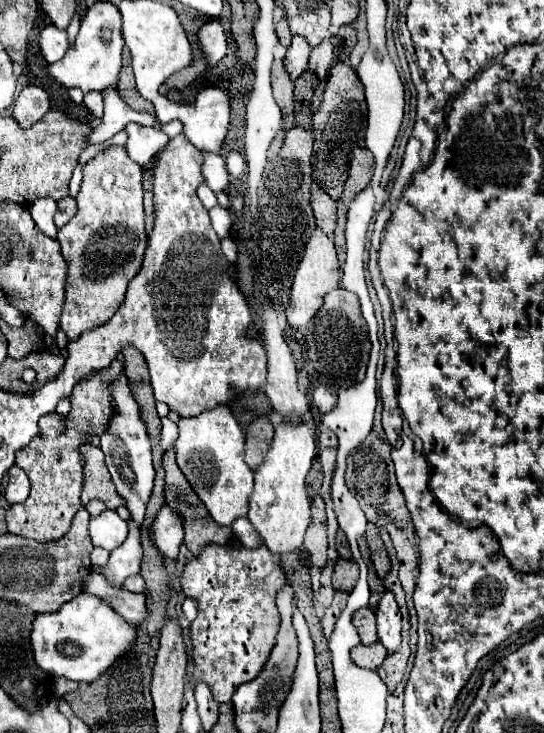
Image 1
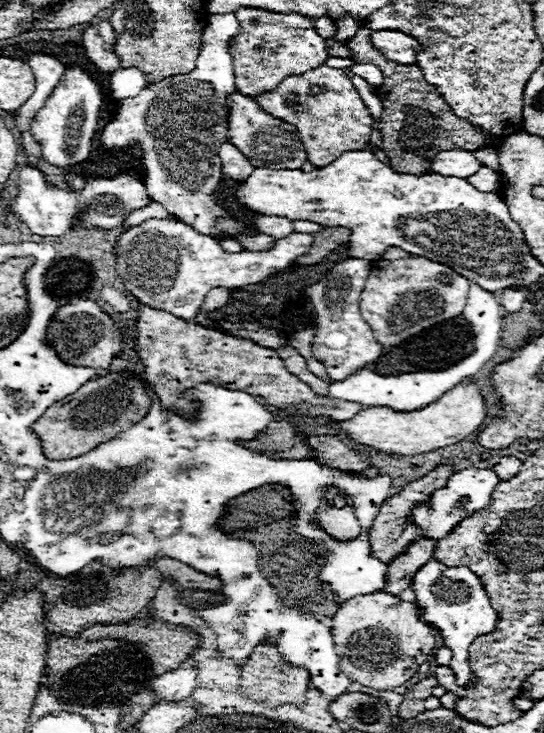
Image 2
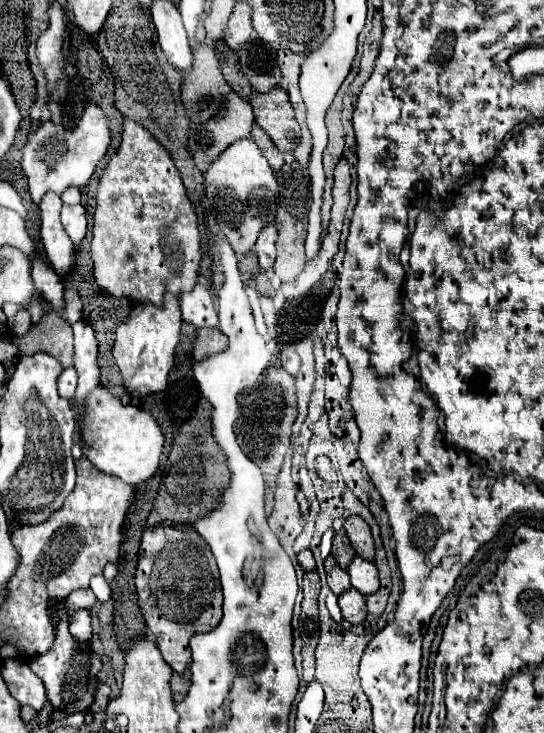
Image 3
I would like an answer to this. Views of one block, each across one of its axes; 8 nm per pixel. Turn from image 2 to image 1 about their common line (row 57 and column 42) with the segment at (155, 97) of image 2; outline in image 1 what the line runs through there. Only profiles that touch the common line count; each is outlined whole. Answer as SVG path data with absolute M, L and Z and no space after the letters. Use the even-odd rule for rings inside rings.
M50 198L34 200L34 204L30 204L32 220L52 240L56 240L56 236L58 236L58 228L54 224L54 212L56 212L56 200L50 200Z

